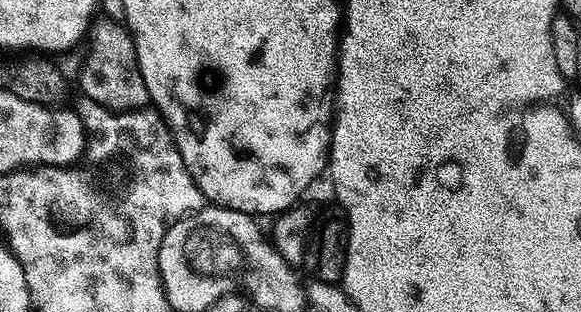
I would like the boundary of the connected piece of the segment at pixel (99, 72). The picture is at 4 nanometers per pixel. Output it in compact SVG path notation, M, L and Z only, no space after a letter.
M100 21L94 22L91 28L91 38L88 40L87 54L93 59L91 65L83 65L81 72L81 87L84 98L94 99L109 111L118 113L123 111L140 111L150 106L151 100L147 93L147 85L143 81L143 73L139 69L137 50L133 44L133 36L125 38L125 49L105 49L107 41L119 41L123 37L123 25L112 23L103 25Z

